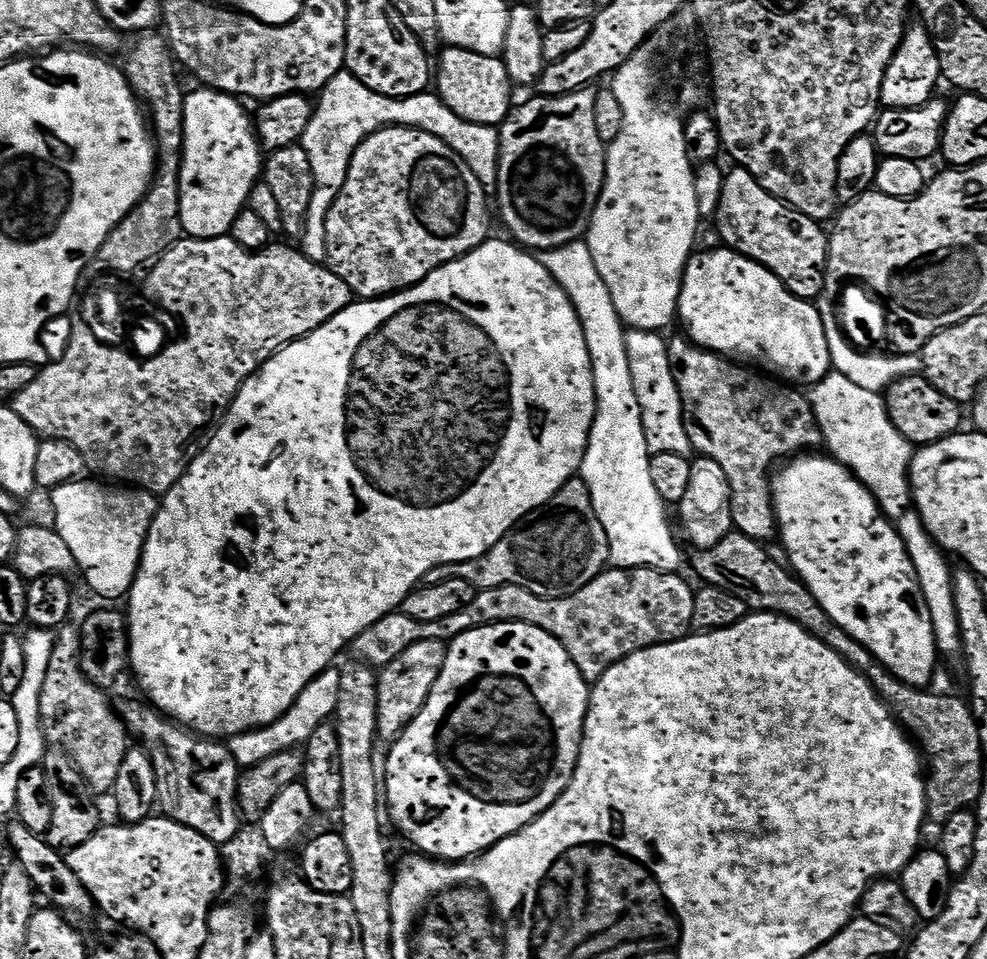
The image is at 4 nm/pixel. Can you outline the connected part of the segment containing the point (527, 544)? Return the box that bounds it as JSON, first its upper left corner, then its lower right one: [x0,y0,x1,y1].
[424,478,609,600]

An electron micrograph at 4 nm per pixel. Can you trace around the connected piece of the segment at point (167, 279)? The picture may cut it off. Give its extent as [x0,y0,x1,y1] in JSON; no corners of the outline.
[10,235,354,494]

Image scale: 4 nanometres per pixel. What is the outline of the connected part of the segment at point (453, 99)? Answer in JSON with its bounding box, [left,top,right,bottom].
[434,46,514,126]

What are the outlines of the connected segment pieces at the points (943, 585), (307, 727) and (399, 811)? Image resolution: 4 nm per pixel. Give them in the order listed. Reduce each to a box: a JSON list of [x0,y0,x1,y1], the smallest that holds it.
[[895,510,961,656],[227,668,340,769],[382,622,590,862]]

